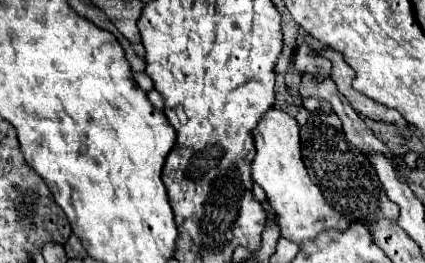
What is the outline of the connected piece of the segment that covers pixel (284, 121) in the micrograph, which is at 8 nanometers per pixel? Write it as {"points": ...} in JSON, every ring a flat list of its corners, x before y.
{"points":[[272,106,272,110,262,114,256,130,252,130,252,138,256,146,256,156,252,160,252,178,264,188,270,206,276,210,284,238,300,244,304,240,316,238,322,230,344,230,350,226,350,222,326,202,318,186,310,180,300,152,300,128,290,114]]}

